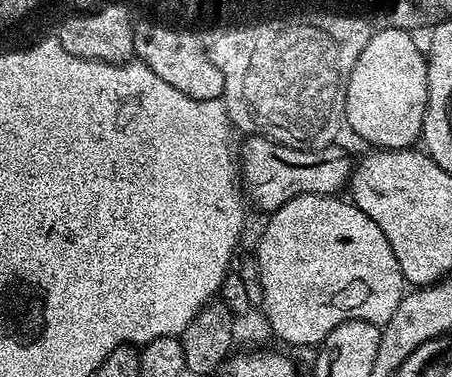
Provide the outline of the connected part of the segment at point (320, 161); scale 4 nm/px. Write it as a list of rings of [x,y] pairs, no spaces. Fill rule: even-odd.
[[[250,135],[243,141],[246,142],[242,149],[240,145],[240,181],[249,204],[263,209],[263,214],[269,215],[284,203],[305,193],[334,195],[347,188],[352,157],[350,161],[341,144],[325,145],[322,149],[293,149],[266,137]]]

